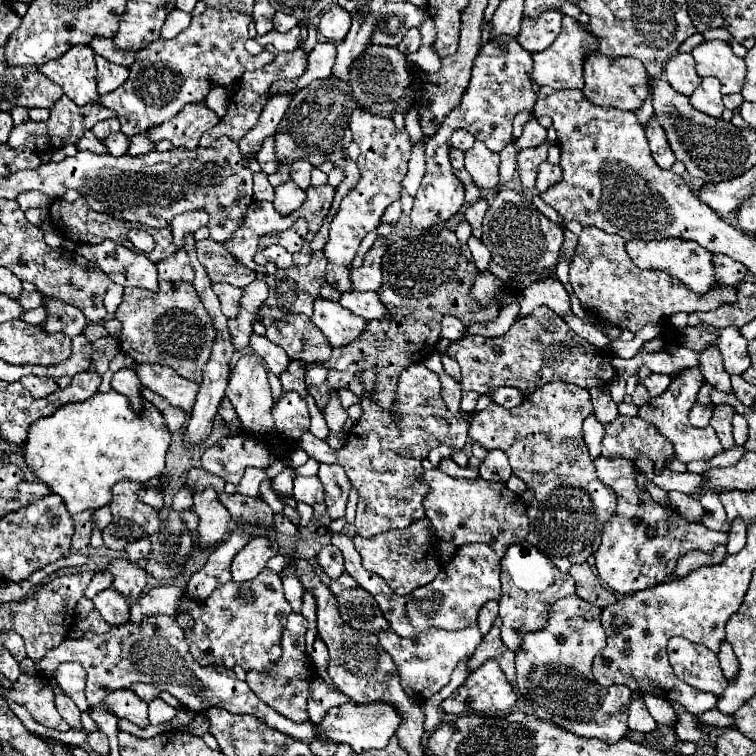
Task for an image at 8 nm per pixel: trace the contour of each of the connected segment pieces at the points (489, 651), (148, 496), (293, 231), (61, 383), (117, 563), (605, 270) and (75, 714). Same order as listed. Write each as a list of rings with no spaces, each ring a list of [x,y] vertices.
[[[496,619],[494,627],[484,635],[482,643],[478,645],[478,649],[474,651],[474,655],[468,659],[468,671],[476,671],[484,661],[494,659],[500,663],[500,667],[510,675],[510,685],[514,687],[514,691],[518,693],[518,685],[516,685],[516,665],[514,665],[514,653],[510,649],[504,647],[502,639],[500,639],[500,619]]]
[[[142,489],[142,491],[138,491],[138,495],[140,495],[140,499],[144,503],[148,503],[148,505],[152,505],[156,509],[164,507],[164,497],[162,497],[162,493],[158,489]]]
[[[298,219],[294,221],[294,225],[286,231],[276,231],[276,233],[268,233],[268,235],[262,235],[259,239],[259,251],[262,251],[264,247],[276,243],[276,245],[282,245],[284,249],[288,249],[290,253],[294,251],[300,251],[302,245],[304,245],[304,239],[308,235],[308,223],[304,219]]]
[[[22,377],[22,385],[34,395],[34,397],[46,397],[70,383],[70,377],[60,379],[48,379],[48,377]]]
[[[112,559],[106,567],[106,571],[110,571],[114,575],[114,581],[112,581],[112,587],[130,597],[130,599],[136,599],[140,597],[140,593],[144,591],[146,587],[146,571],[132,563],[132,561],[126,561],[126,559]]]
[[[584,227],[578,239],[578,249],[570,265],[570,285],[580,305],[586,311],[618,329],[628,329],[632,333],[640,331],[646,323],[666,321],[678,311],[712,311],[720,305],[734,303],[736,289],[714,285],[708,293],[694,293],[678,279],[664,271],[640,269],[626,255],[624,239],[620,235],[608,235],[598,227]]]
[[[54,685],[54,691],[56,691],[56,707],[58,707],[62,719],[64,719],[72,729],[84,729],[82,723],[80,723],[82,711],[72,703],[72,699],[68,699],[62,691],[58,691],[56,685]]]

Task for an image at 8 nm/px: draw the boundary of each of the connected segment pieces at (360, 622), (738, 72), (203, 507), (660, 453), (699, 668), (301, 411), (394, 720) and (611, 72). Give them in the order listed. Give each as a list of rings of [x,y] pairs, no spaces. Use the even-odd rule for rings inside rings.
[[[362,587],[342,591],[342,595],[338,595],[338,607],[342,611],[342,619],[346,619],[354,629],[366,629],[370,633],[390,629],[382,611],[378,611],[378,603],[374,603],[374,597]]]
[[[704,41],[692,49],[696,71],[700,77],[718,77],[722,93],[740,93],[746,79],[746,63],[734,55],[732,47],[724,41]]]
[[[214,489],[194,495],[194,513],[198,515],[198,547],[206,549],[218,545],[228,533],[230,513],[218,501]]]
[[[620,415],[616,421],[608,423],[604,429],[606,429],[606,435],[602,439],[602,455],[606,457],[622,455],[622,457],[634,459],[634,455],[642,451],[650,455],[658,471],[666,467],[666,459],[674,457],[672,443],[660,437],[658,429],[640,417]],[[626,445],[628,445],[628,451],[626,451]]]
[[[672,637],[668,643],[668,657],[674,675],[684,683],[716,697],[726,689],[728,679],[718,665],[716,653],[708,647],[696,645],[684,637]]]
[[[286,391],[272,407],[272,419],[278,433],[298,441],[302,433],[310,427],[310,415],[306,401],[296,391]]]
[[[348,701],[348,703],[340,705],[338,709],[330,711],[330,715],[326,715],[326,719],[320,723],[320,727],[326,727],[324,739],[334,741],[334,743],[348,743],[356,753],[362,753],[362,751],[386,747],[390,737],[394,735],[394,731],[400,727],[400,721],[402,721],[402,717],[392,703],[378,701],[378,703],[358,705],[354,701]]]
[[[594,53],[584,63],[584,79],[586,79],[586,85],[584,85],[582,93],[594,105],[604,105],[604,107],[612,105],[616,109],[634,113],[644,105],[644,101],[650,93],[648,83],[646,83],[646,79],[648,79],[646,69],[642,67],[642,63],[638,63],[638,59],[610,59],[600,53]]]

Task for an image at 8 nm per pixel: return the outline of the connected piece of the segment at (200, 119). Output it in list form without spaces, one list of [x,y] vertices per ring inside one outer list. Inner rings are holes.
[[[206,101],[188,103],[176,117],[150,127],[148,139],[170,139],[174,147],[194,149],[198,147],[202,133],[214,127],[218,121],[218,115],[206,105]]]

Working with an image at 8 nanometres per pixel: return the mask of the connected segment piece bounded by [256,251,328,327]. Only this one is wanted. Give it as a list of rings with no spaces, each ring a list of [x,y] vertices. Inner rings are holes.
[[[314,251],[308,265],[292,265],[290,269],[278,269],[274,277],[266,277],[266,283],[270,287],[270,295],[260,305],[256,319],[268,327],[274,321],[282,319],[282,315],[304,313],[310,317],[314,301],[318,297],[318,287],[324,283],[324,277],[326,277],[326,265],[328,263],[326,263],[326,257],[322,255],[322,251]]]

